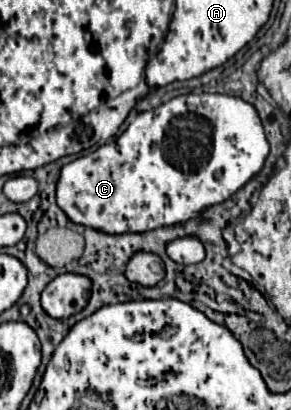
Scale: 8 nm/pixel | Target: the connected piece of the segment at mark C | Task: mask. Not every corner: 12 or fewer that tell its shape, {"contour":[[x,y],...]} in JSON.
{"contour":[[185,94],[65,164],[73,224],[185,224],[261,172],[253,104]]}

